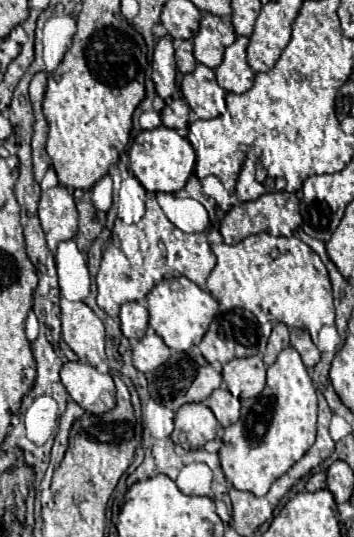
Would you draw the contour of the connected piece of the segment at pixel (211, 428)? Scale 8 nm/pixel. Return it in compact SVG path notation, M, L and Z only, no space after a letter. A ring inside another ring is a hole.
M202 402L184 404L174 416L172 440L186 450L202 448L208 440L214 440L218 432L218 420L210 408Z

